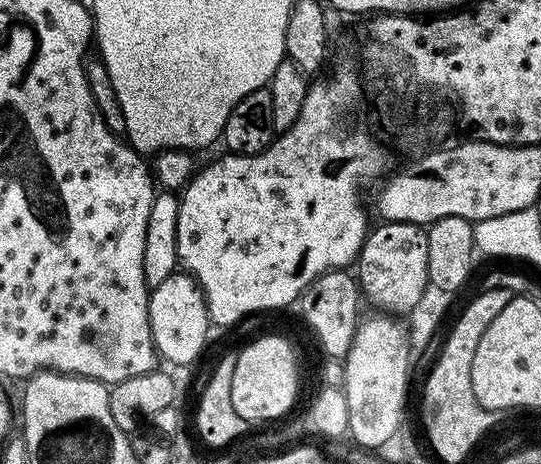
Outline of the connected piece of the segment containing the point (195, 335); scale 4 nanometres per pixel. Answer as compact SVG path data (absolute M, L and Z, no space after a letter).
M172 274L167 276L167 280L163 280L163 284L150 289L149 323L153 347L164 361L166 358L177 366L185 366L204 352L205 341L209 338L209 330L211 331L209 309L205 303L205 294L192 274Z

